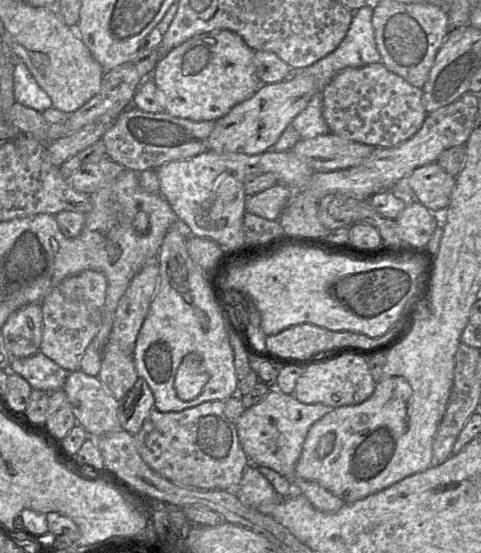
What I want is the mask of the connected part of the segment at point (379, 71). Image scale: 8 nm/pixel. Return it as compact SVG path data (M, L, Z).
M378 62L339 71L323 90L322 115L330 133L373 147L389 148L417 133L427 113L422 89Z

